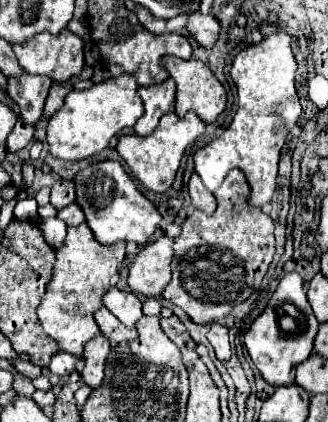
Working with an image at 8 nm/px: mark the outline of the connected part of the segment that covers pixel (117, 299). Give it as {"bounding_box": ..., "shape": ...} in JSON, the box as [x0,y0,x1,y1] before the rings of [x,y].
{"bounding_box":[103,287,143,327],"shape":[[[113,287],[111,291],[107,291],[107,295],[103,295],[103,303],[127,327],[135,327],[139,317],[143,317],[141,299],[131,291],[121,291]]]}

